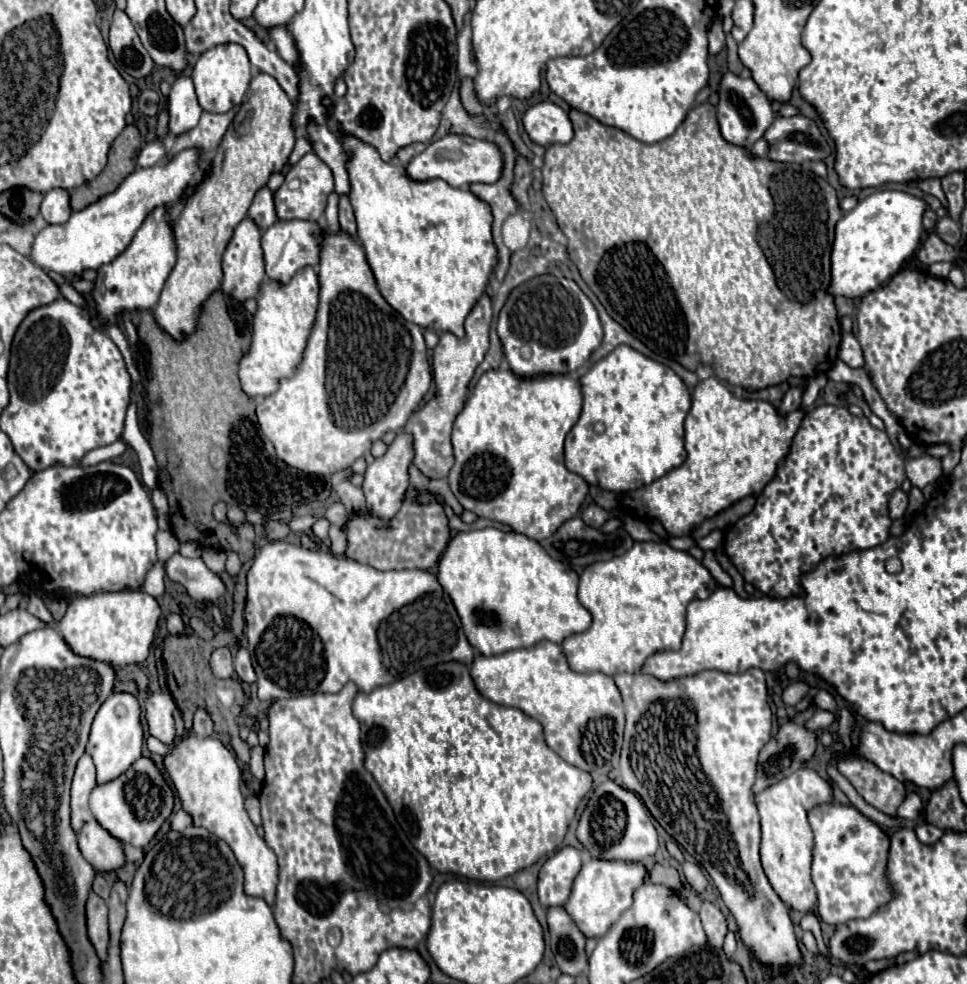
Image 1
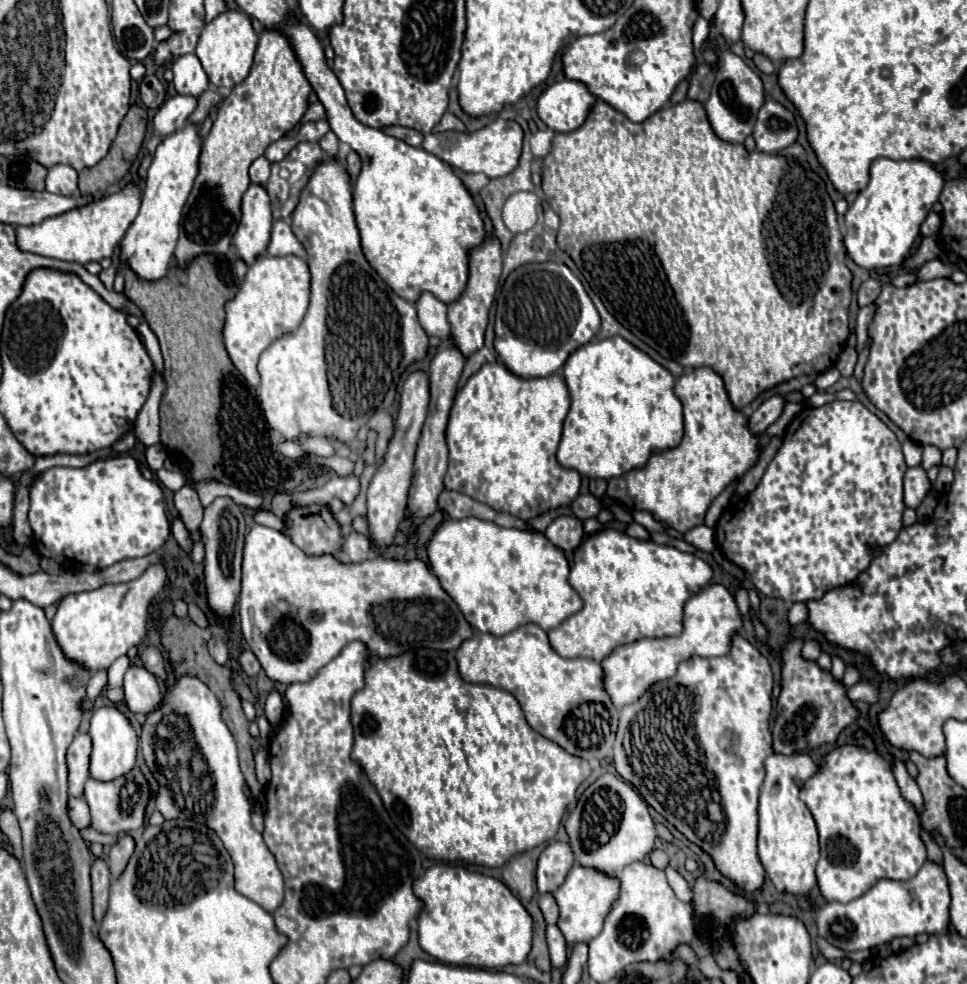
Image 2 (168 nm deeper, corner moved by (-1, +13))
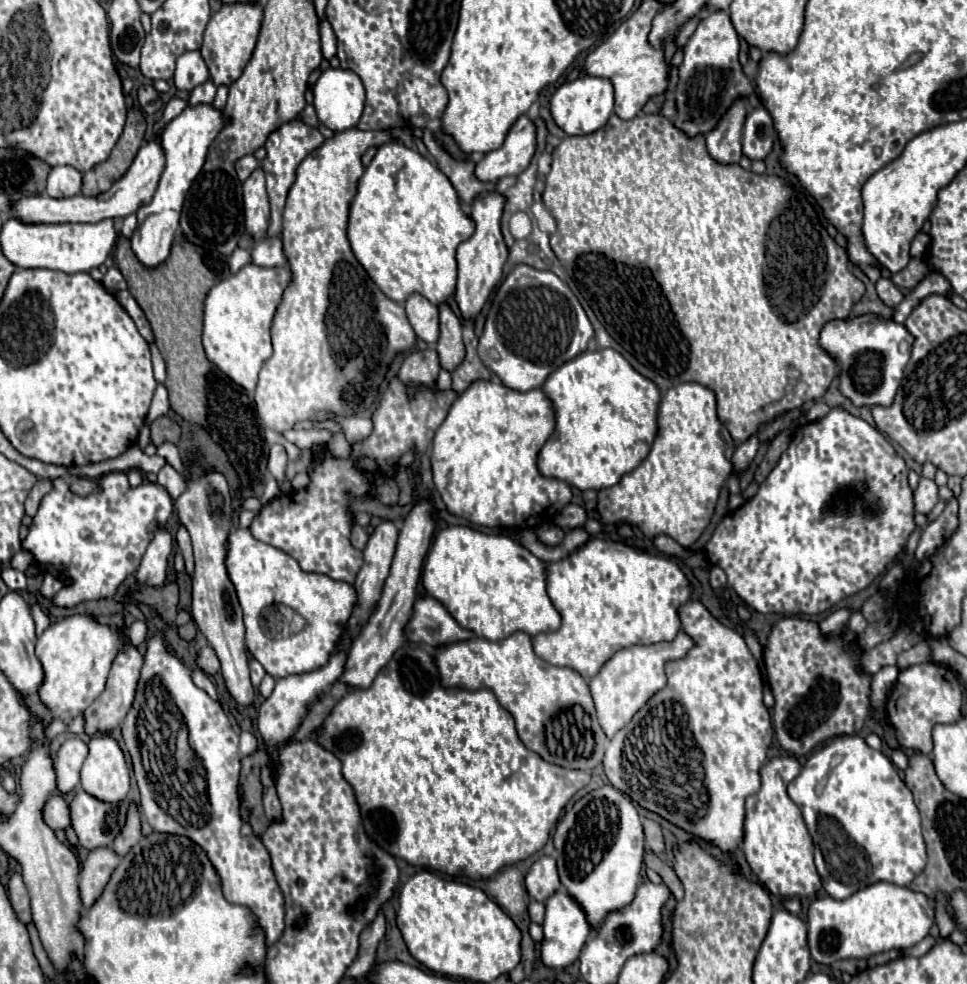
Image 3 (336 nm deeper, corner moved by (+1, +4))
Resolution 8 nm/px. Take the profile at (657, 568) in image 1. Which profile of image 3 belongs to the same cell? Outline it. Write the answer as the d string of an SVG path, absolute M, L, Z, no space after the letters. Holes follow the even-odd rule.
M590 540L582 548L572 552L566 560L548 564L546 590L554 608L562 616L562 624L554 632L536 634L532 638L534 652L546 662L576 670L586 680L594 678L600 672L602 664L606 664L606 660L610 660L610 656L614 656L614 652L622 648L674 640L680 630L678 606L684 604L692 594L692 586L676 562L662 556L640 554L626 544L612 540Z

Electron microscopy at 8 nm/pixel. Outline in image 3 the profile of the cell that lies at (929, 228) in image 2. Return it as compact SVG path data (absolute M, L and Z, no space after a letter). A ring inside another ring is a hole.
M918 232L918 234L914 236L912 244L910 244L910 256L912 256L912 258L922 258L922 256L926 254L928 246L930 246L930 238L928 238L926 234Z

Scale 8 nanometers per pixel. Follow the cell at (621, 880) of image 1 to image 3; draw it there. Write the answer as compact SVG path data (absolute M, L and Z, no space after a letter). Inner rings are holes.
M564 888L554 892L554 896L550 896L550 900L546 900L546 916L542 922L542 930L544 930L544 940L540 944L540 960L548 968L570 966L580 956L580 952L592 932L584 910L564 892Z

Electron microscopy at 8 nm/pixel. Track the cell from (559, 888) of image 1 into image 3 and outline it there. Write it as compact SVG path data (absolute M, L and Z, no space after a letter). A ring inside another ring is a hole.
M550 856L538 858L526 874L526 890L528 890L530 898L544 902L558 888L560 888L560 878L556 872L556 862Z

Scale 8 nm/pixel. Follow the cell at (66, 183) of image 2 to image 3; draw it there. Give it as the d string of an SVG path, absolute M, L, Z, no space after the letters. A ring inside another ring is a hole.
M54 166L48 176L46 194L52 198L76 196L82 190L82 174L72 166Z

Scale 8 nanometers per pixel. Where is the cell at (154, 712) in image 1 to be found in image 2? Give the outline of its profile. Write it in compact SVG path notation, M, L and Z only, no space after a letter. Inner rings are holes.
M130 667L124 675L124 691L126 703L132 713L148 715L148 711L156 711L164 699L164 691L160 681L148 673L144 667Z

